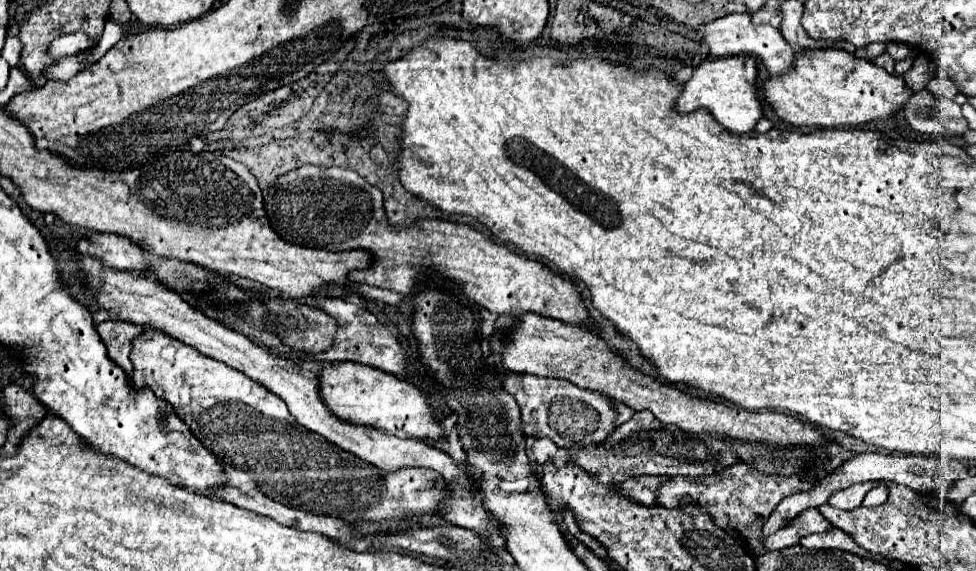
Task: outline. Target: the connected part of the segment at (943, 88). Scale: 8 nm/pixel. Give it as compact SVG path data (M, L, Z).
M945 76L933 78L927 88L929 88L937 98L955 98L955 96L959 94L957 86L953 86L953 82L951 82L949 78L945 78Z

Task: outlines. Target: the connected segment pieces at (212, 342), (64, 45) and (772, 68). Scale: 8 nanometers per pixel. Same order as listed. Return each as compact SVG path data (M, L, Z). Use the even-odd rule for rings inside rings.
M91 256L83 258L81 270L85 272L85 278L89 282L87 294L93 294L97 300L97 306L107 310L109 314L113 314L113 318L129 320L133 324L141 324L147 328L157 328L161 332L167 332L171 338L181 340L183 344L199 350L203 356L209 356L213 360L219 360L219 362L243 372L251 380L263 384L267 390L271 390L273 394L283 398L289 412L297 418L297 422L301 426L309 428L311 432L321 434L329 442L359 456L361 460L379 466L387 474L393 470L399 470L403 466L433 468L447 480L449 488L453 490L453 498L447 502L447 508L445 508L445 516L443 516L445 522L469 528L475 534L489 536L489 538L493 538L495 534L503 536L497 518L493 518L481 504L475 504L477 490L475 490L473 480L463 472L463 468L447 452L443 452L435 446L429 446L417 438L399 438L395 434L377 430L373 426L353 426L353 422L341 422L341 418L337 418L335 414L329 414L329 408L325 406L325 402L321 402L321 394L319 394L321 384L317 382L315 370L311 370L307 362L293 362L293 358L281 358L281 356L273 354L265 346L255 344L249 338L241 336L239 332L205 316L201 310L187 304L177 292L161 286L153 278L107 268Z
M69 34L69 36L59 36L51 42L49 46L49 54L53 58L59 58L59 56L71 56L71 54L77 54L81 50L87 50L93 42L85 36L85 34Z
M745 12L745 14L729 14L729 16L723 16L723 18L717 18L715 22L709 22L705 26L703 42L707 42L707 46L709 46L713 56L749 54L749 56L755 56L757 60L761 58L761 62L775 76L787 74L793 68L795 54L797 54L797 50L783 38L783 34L777 28L773 28L769 24L761 24L761 26L753 24L749 12Z

